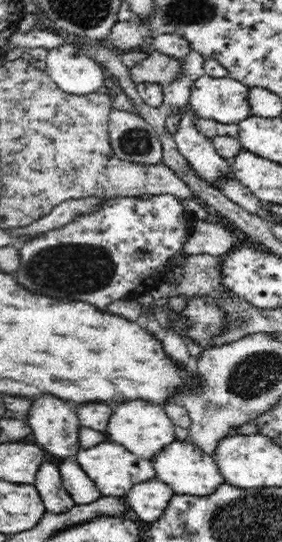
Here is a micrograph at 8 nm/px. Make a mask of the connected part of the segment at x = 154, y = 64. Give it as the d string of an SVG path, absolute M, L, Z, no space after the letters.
M152 50L147 59L129 68L129 76L134 84L148 82L165 86L181 74L184 69L181 67L182 61L184 59L172 59L172 57Z

